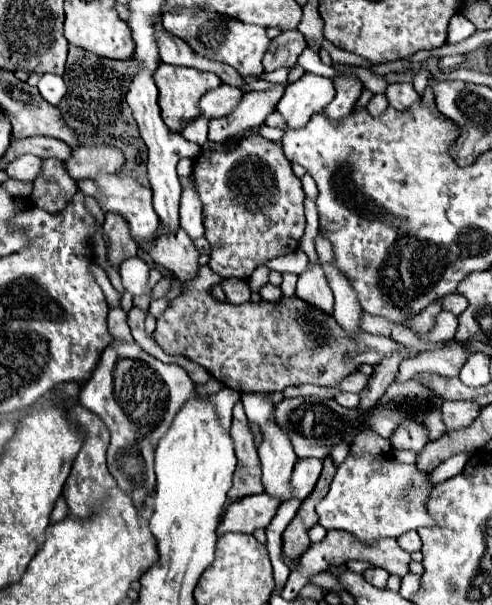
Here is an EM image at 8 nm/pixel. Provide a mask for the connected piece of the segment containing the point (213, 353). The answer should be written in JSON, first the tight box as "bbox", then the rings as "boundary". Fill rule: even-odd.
{"bbox":[153,265,399,393],"boundary":[[[203,265],[197,277],[185,283],[183,295],[173,299],[171,305],[161,313],[161,317],[157,317],[157,329],[153,337],[165,353],[189,357],[191,361],[205,367],[225,387],[235,389],[239,393],[247,393],[247,391],[275,393],[275,391],[283,391],[285,387],[303,385],[303,383],[311,383],[319,387],[335,387],[347,375],[355,373],[363,363],[377,365],[391,351],[399,349],[399,345],[393,339],[371,335],[367,331],[359,331],[359,333],[345,331],[331,313],[325,313],[299,297],[283,295],[275,303],[263,299],[255,303],[249,301],[243,305],[221,303],[213,299],[209,293],[211,284],[217,284],[221,280],[223,280],[221,276],[214,273],[207,265]]]}

